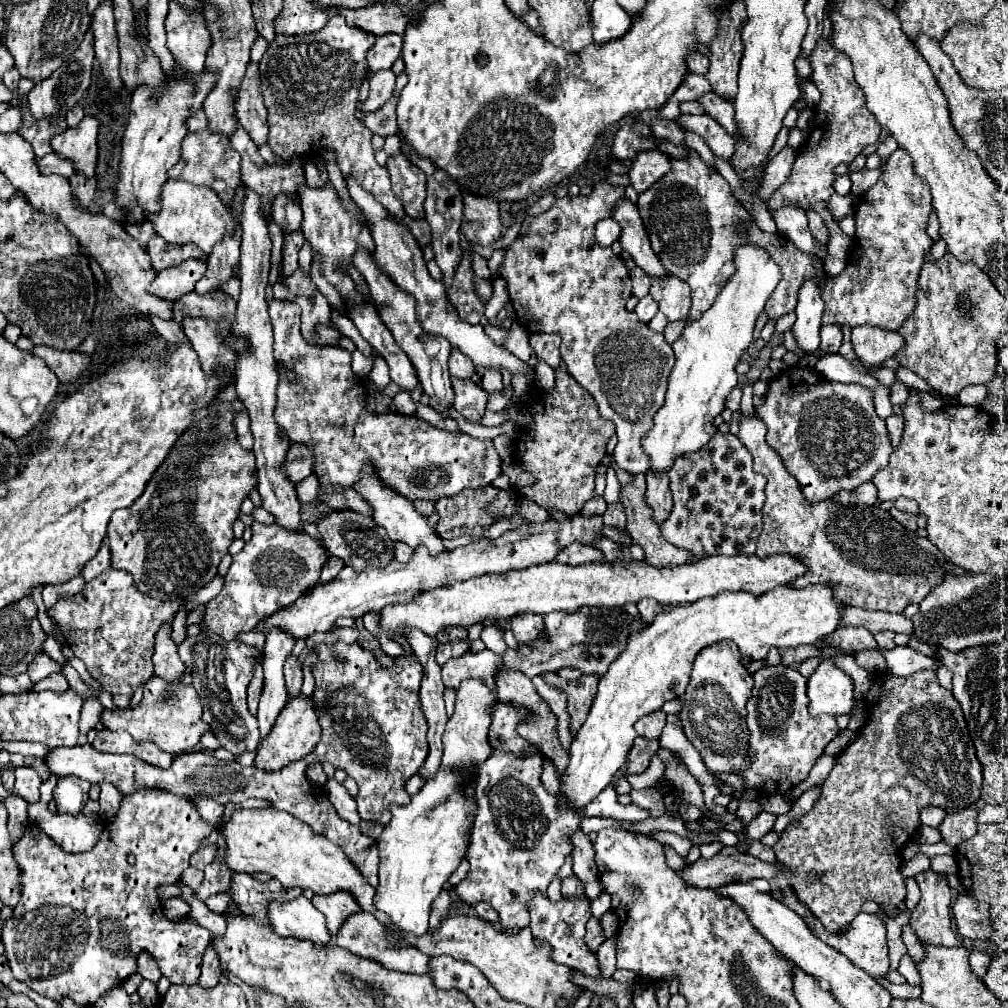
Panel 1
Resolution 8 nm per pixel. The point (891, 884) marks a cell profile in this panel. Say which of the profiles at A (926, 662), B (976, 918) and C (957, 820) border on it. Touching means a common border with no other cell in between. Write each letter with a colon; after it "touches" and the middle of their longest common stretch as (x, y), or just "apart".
A: touches (912, 674)
B: apart
C: touches (963, 808)

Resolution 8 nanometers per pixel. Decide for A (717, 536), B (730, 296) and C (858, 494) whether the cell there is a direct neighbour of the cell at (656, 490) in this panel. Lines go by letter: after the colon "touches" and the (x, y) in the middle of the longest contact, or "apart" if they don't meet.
A: touches (671, 497)
B: touches (656, 472)
C: apart

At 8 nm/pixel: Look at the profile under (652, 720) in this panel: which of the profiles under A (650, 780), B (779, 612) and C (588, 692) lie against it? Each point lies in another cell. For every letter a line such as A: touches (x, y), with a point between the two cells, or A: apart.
A: apart
B: touches (640, 718)
C: apart

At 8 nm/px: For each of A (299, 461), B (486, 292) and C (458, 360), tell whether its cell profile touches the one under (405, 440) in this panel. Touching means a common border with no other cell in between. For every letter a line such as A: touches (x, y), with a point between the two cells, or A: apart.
A: touches (311, 448)
B: apart
C: apart

